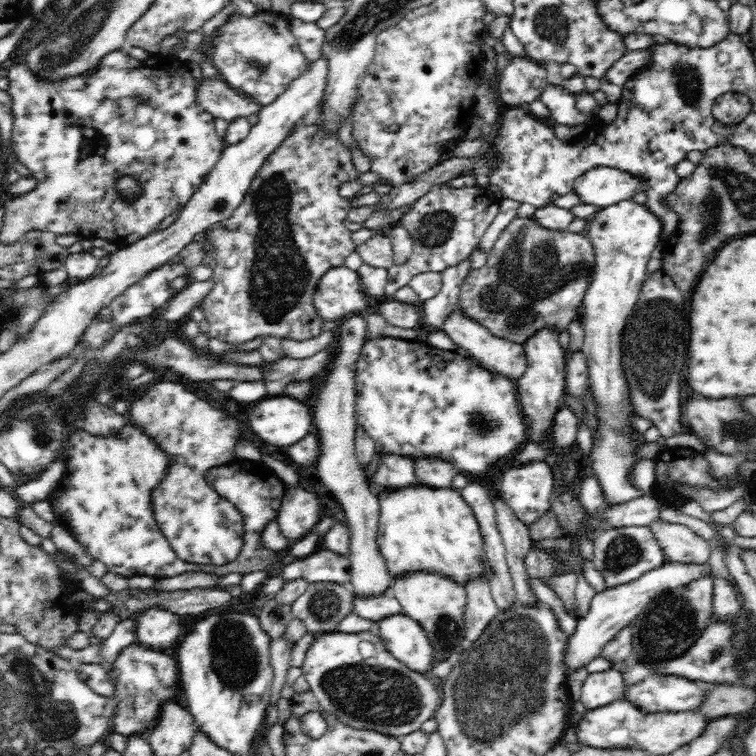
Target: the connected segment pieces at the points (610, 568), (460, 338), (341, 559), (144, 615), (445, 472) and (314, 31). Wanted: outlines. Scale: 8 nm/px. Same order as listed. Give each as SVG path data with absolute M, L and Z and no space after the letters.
M626 526L626 528L606 530L606 532L596 531L592 537L594 552L591 558L596 569L604 573L604 581L608 587L632 582L663 564L664 551L647 526Z
M459 310L452 311L443 324L445 332L456 344L466 349L474 357L482 361L488 370L499 373L513 382L522 378L527 370L528 362L524 353L523 344L515 343L505 338L494 336L487 328L480 323L473 321Z
M323 549L286 565L282 570L284 580L304 578L308 582L349 582L351 562L348 555Z
M150 608L135 616L137 644L154 651L166 650L176 644L180 636L178 614Z
M419 456L414 461L418 482L431 488L451 488L458 467L442 457Z
M291 17L289 29L309 65L321 58L321 46L324 43L325 30L320 29L315 23L303 22Z

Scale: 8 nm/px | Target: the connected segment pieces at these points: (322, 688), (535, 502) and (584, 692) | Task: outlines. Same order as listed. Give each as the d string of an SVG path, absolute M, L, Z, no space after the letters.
M375 630L355 634L335 631L318 636L306 650L300 670L321 710L336 715L340 721L356 729L374 729L392 736L404 736L420 730L424 722L435 716L438 706L442 704L436 686L396 660Z
M532 462L522 468L507 468L502 476L501 494L504 501L514 511L516 518L525 525L538 522L553 507L553 496L556 488L558 469L552 468L547 462Z
M616 668L598 673L588 673L582 683L579 701L584 705L584 711L592 710L601 706L606 706L612 701L621 698L623 693L622 672Z

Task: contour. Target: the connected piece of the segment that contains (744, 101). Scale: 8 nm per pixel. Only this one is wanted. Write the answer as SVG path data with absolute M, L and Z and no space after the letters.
M728 91L716 98L711 111L721 129L732 131L734 124L744 122L750 109L751 102L745 94Z

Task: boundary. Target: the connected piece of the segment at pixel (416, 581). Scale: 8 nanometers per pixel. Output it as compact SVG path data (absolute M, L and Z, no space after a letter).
M409 570L397 574L391 584L391 592L402 605L402 614L420 623L426 630L434 647L434 660L445 660L452 651L460 649L459 643L465 638L465 606L467 594L462 583L436 572Z

